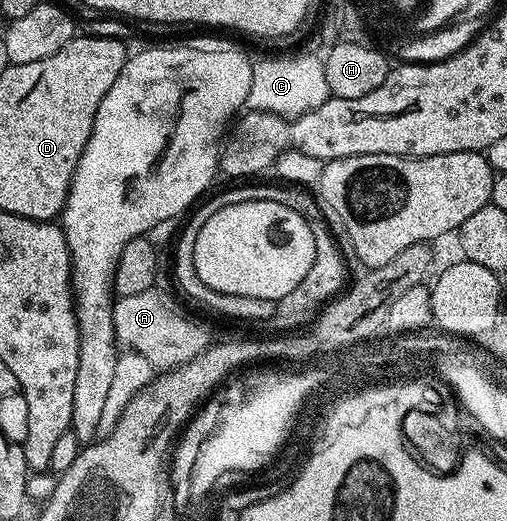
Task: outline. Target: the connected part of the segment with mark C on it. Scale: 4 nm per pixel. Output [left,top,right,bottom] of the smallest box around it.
[247,52,331,120]

